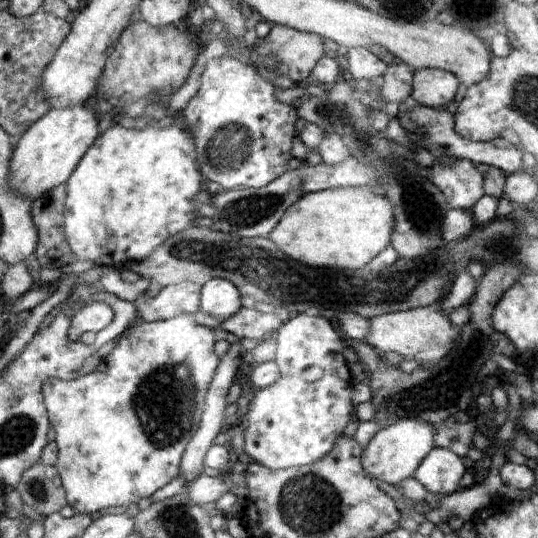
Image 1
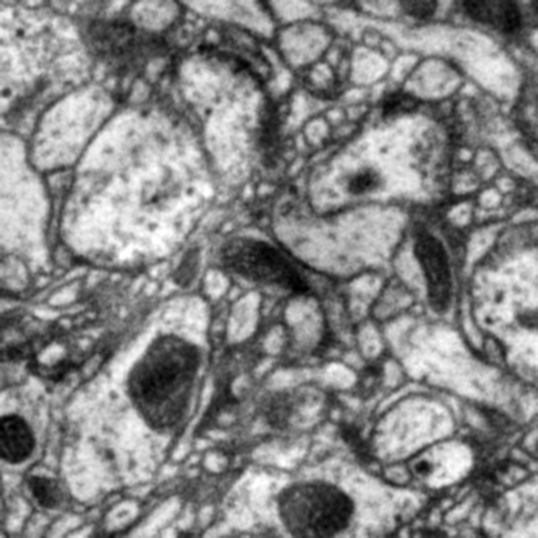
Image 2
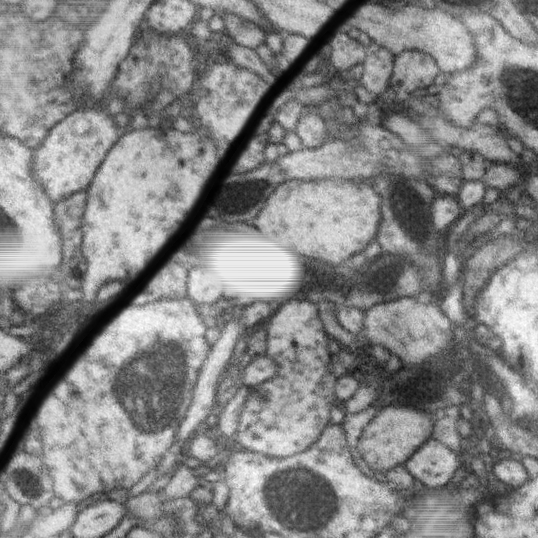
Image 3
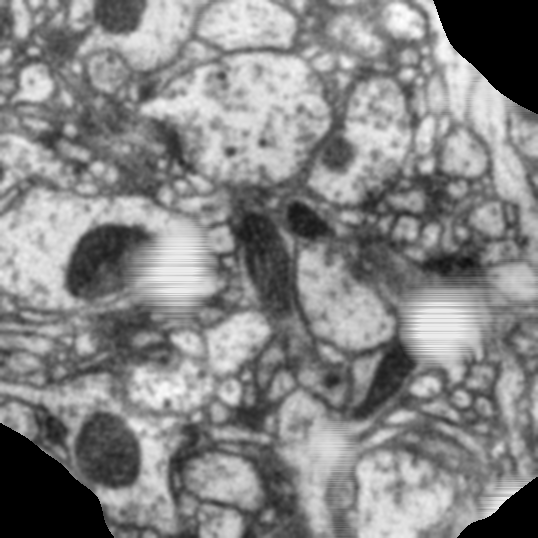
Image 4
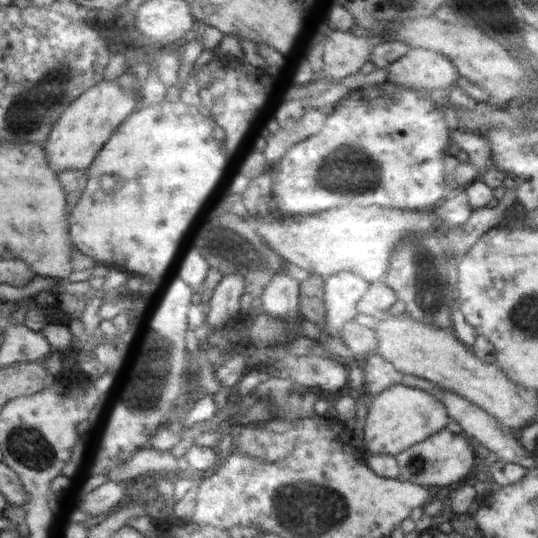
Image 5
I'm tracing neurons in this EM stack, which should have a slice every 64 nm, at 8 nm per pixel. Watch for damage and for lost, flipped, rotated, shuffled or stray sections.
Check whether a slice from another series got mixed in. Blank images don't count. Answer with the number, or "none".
none

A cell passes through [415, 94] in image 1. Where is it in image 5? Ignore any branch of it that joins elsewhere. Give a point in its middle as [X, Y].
[422, 70]

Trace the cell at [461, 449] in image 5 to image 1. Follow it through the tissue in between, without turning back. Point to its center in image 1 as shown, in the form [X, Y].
[441, 472]

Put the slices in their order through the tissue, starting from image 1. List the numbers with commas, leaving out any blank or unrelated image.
1, 3, 4, 2, 5

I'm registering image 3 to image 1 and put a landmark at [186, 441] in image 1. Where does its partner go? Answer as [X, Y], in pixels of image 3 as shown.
[173, 432]

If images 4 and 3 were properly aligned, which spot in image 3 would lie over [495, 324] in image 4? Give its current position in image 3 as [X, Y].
[434, 112]

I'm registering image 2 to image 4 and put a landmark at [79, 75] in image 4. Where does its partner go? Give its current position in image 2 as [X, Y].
[0, 298]

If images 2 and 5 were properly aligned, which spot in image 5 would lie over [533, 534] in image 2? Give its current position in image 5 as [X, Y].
[530, 533]

